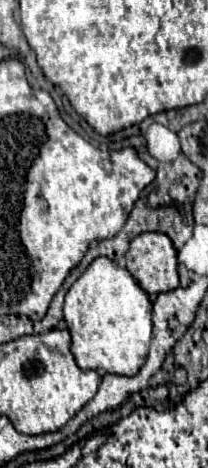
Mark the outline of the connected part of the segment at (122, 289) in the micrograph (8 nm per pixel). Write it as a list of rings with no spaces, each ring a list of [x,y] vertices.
[[[96,258],[88,270],[72,284],[64,302],[64,322],[72,336],[72,354],[80,370],[96,370],[98,374],[134,376],[146,362],[152,334],[152,302],[148,294],[136,286],[130,272],[108,258]]]

